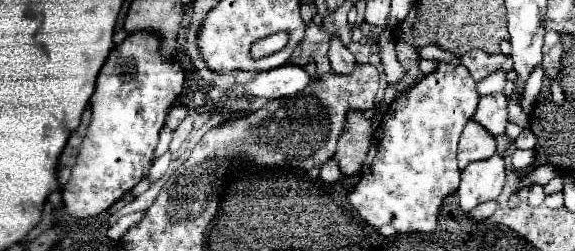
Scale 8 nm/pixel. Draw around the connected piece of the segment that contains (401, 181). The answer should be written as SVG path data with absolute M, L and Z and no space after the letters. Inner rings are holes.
M439 63L439 67L417 81L413 87L405 89L383 115L381 127L375 131L375 139L369 147L367 161L361 169L361 179L355 189L347 195L351 209L373 229L383 225L393 225L397 233L431 233L437 227L439 207L447 195L459 187L459 167L457 167L457 141L465 123L477 111L479 95L477 83L463 65Z

